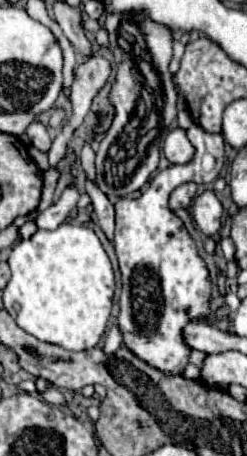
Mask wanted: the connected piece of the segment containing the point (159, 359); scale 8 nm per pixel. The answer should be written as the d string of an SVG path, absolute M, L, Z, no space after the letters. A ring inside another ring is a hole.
M198 124L188 128L188 140L194 144L194 160L186 166L168 166L160 170L140 198L120 198L116 206L114 248L122 272L120 316L118 328L122 332L122 346L148 366L182 376L192 348L184 342L184 328L188 322L204 320L210 312L212 280L204 258L184 228L184 222L168 211L170 192L184 182L214 182L224 166L224 138L222 134L204 132ZM206 156L214 158L214 166L202 166Z

